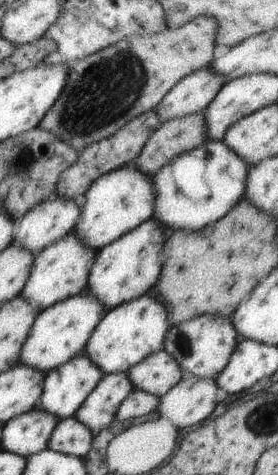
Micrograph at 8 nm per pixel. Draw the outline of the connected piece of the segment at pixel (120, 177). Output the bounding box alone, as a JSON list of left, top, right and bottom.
[73,163,155,252]

